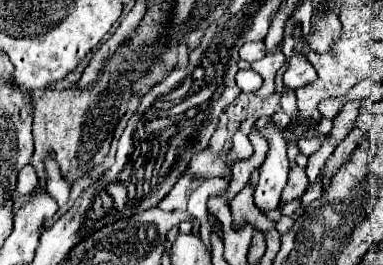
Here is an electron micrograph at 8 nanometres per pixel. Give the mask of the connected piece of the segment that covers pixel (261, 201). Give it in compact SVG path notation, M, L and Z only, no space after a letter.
M269 123L261 133L269 141L269 153L267 159L261 165L261 175L259 175L259 185L255 189L255 207L265 215L271 209L277 209L279 205L279 195L287 183L289 175L289 159L287 159L287 145L281 137L281 131Z

